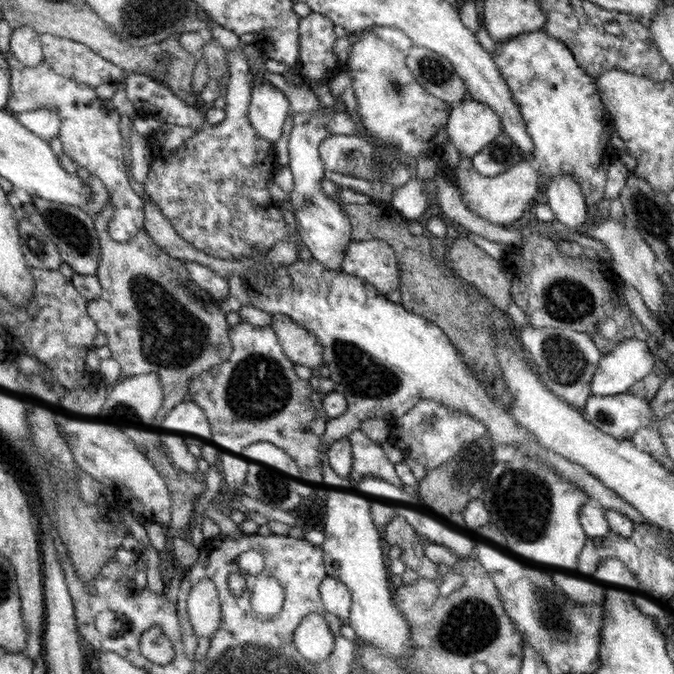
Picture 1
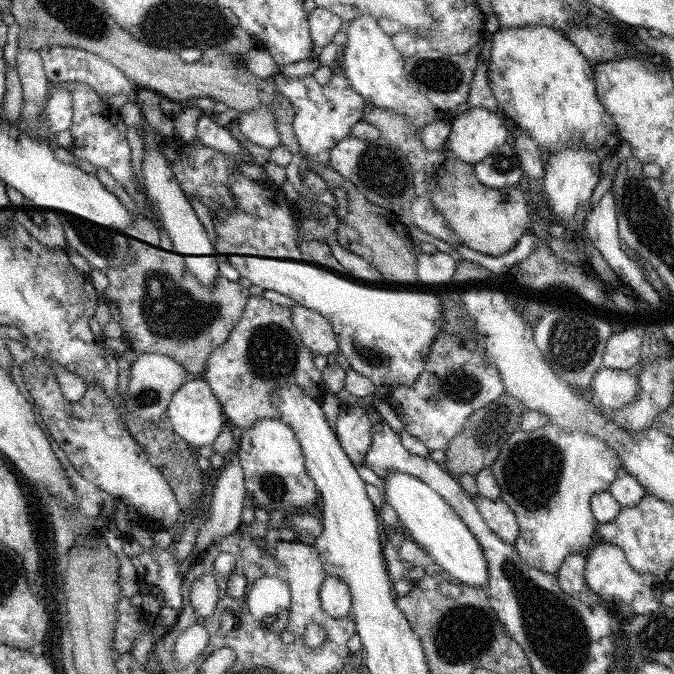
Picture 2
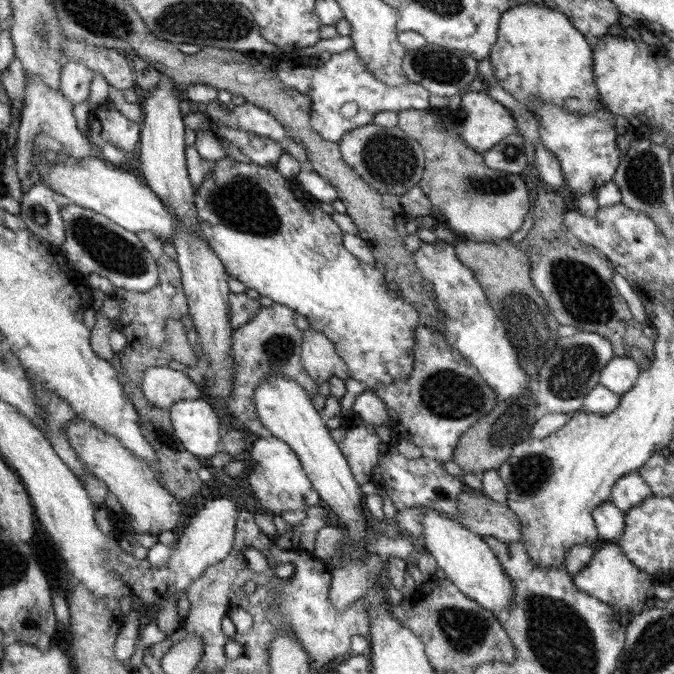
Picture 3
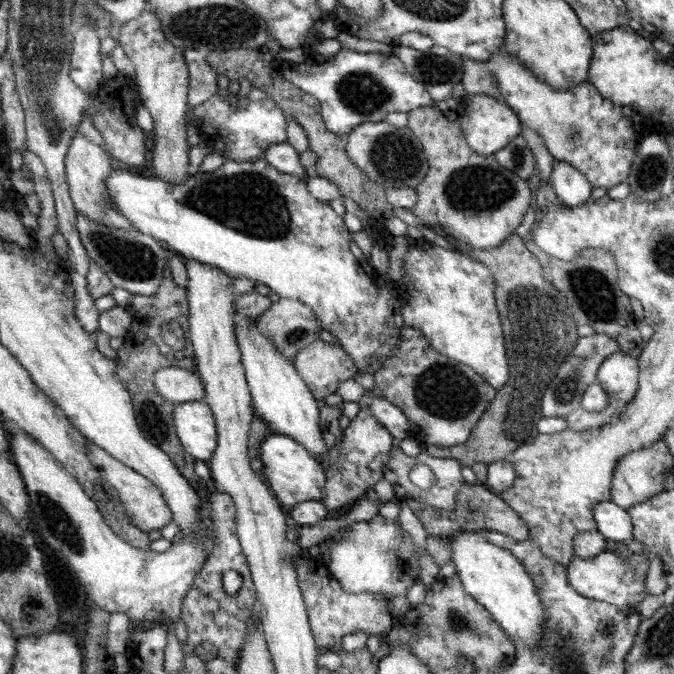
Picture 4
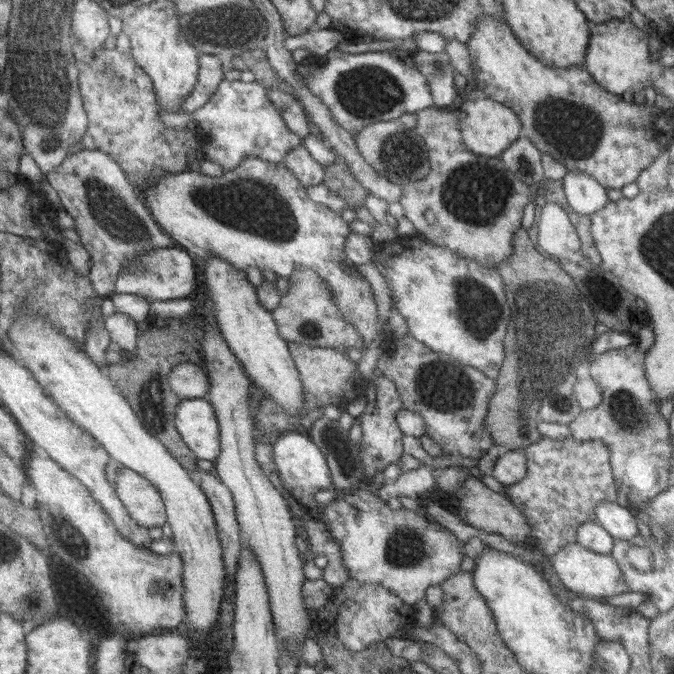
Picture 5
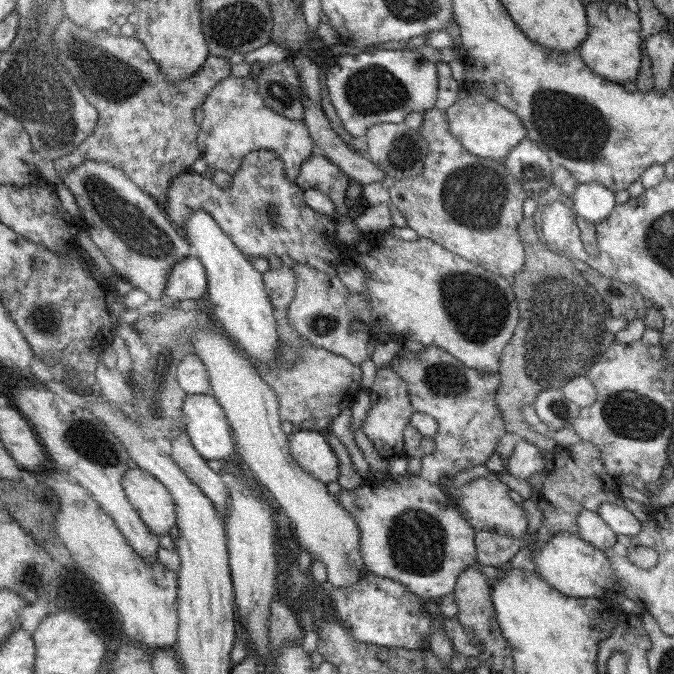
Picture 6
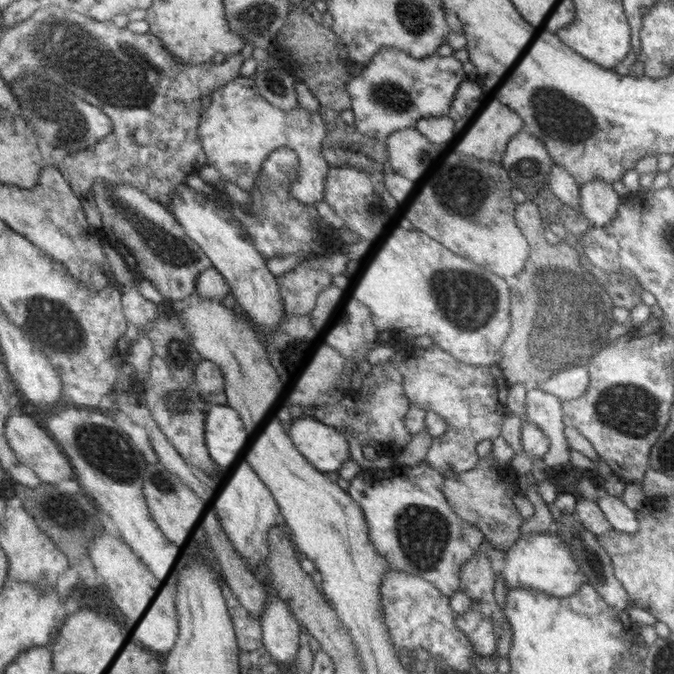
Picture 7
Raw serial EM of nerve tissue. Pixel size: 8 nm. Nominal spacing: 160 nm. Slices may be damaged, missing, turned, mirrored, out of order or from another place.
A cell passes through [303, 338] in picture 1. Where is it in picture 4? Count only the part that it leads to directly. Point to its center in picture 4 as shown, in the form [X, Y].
[324, 366]

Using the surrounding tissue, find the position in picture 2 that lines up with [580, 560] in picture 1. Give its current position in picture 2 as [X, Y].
[586, 539]

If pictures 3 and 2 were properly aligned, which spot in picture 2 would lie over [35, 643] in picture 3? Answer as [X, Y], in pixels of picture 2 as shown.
[35, 641]

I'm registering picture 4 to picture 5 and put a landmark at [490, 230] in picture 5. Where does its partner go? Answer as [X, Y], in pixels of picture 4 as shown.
[490, 230]

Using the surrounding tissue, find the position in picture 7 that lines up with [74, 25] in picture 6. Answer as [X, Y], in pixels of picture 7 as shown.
[76, 26]

